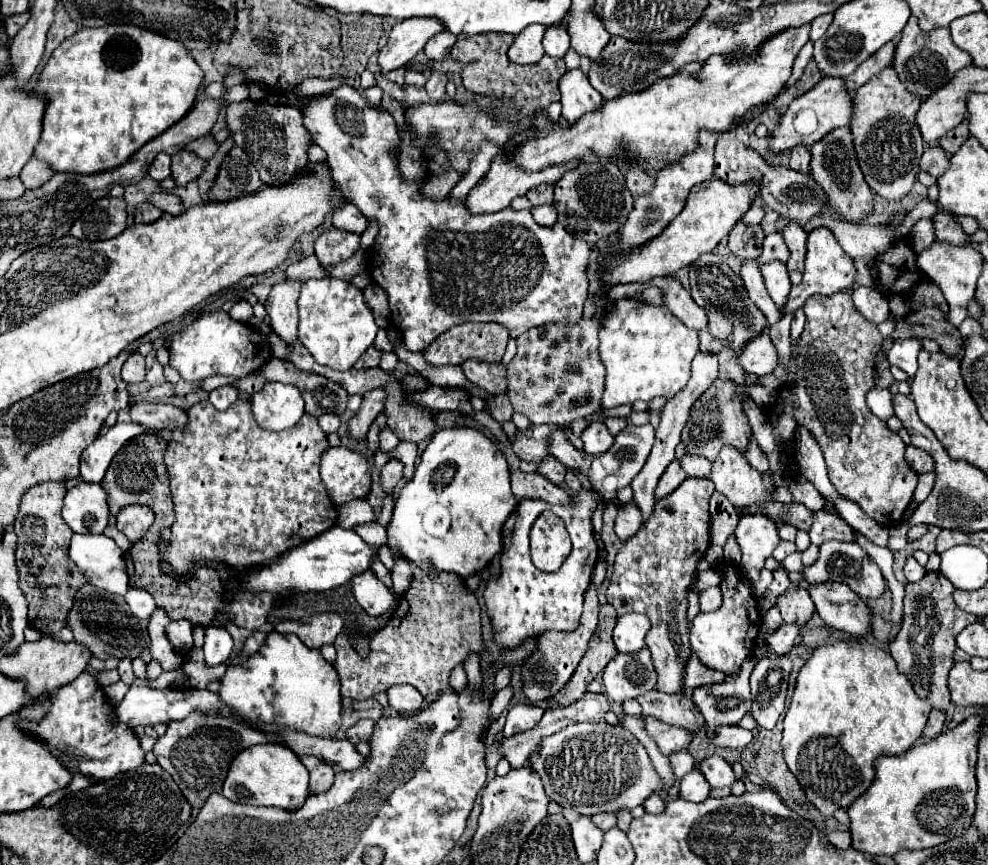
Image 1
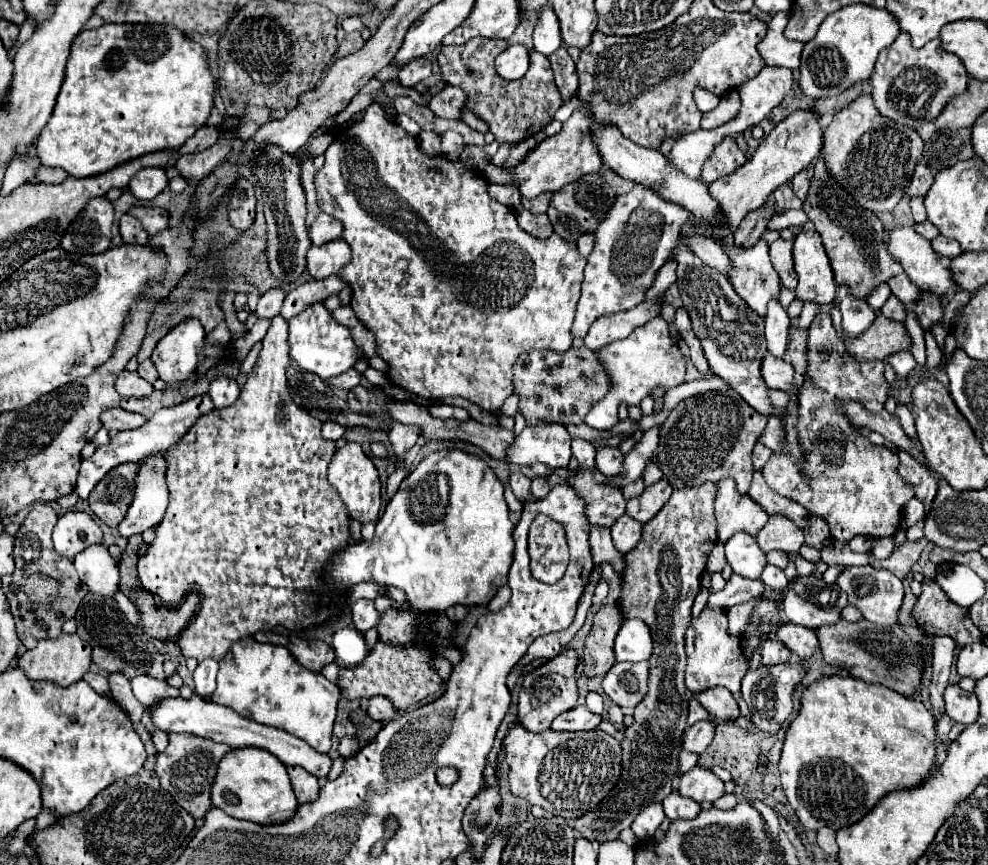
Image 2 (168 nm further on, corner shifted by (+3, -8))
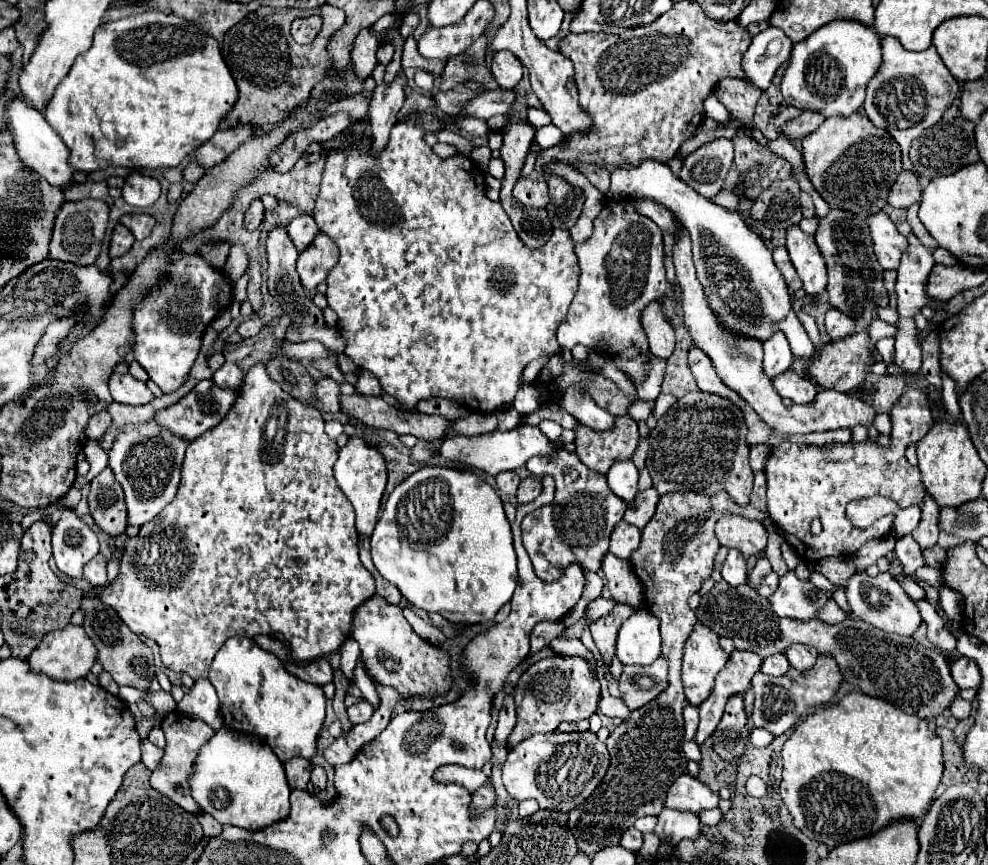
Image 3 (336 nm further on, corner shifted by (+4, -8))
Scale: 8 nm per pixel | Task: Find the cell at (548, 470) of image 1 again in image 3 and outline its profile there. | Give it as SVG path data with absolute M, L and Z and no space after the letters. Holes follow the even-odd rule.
M528 477L528 479L524 479L520 483L518 493L516 493L516 499L518 499L518 503L530 503L540 493L542 493L542 481L538 477Z

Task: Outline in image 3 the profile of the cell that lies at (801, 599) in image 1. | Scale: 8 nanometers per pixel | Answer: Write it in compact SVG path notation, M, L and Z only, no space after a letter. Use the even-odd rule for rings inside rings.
M804 643L790 645L784 655L790 661L790 665L796 667L798 671L810 669L816 663L816 659L818 659L818 651L814 651L810 645L804 645Z

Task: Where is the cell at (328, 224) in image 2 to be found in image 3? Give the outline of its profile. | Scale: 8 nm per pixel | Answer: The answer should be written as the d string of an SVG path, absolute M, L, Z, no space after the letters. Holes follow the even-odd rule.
M298 215L296 219L292 219L288 223L288 235L292 237L298 251L304 251L314 241L314 235L318 235L318 233L320 233L320 229L314 223L312 215Z

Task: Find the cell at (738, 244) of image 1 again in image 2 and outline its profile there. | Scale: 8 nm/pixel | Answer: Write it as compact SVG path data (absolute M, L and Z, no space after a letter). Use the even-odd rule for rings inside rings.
M769 205L749 211L749 215L741 221L741 225L735 231L735 245L741 249L741 247L749 247L749 245L757 243L775 213L777 213L775 207L769 207Z

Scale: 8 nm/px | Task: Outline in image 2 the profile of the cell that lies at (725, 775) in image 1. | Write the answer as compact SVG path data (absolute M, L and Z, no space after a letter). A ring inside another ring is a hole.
M701 767L685 771L679 779L677 791L679 791L679 795L689 797L697 803L703 803L703 801L713 803L725 793L723 781L719 777L715 777L709 769L701 769Z

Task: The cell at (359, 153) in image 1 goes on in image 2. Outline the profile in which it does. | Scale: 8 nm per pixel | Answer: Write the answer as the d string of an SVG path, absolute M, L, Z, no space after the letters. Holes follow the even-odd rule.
M371 103L363 117L359 121L353 121L345 133L343 139L335 139L329 149L325 151L325 165L315 175L315 187L317 187L317 199L321 211L335 217L343 225L343 239L351 247L351 261L337 273L339 279L343 279L353 295L351 295L351 307L357 315L357 319L375 335L377 343L377 355L387 363L389 371L387 377L401 389L411 391L421 397L463 397L475 405L479 405L483 411L497 413L505 399L513 393L513 373L511 365L521 353L527 353L531 349L553 349L553 351L567 351L571 347L571 323L575 317L577 301L581 295L581 283L583 283L583 269L587 259L577 251L577 245L571 241L561 239L557 233L553 233L549 239L539 241L531 235L527 235L523 229L519 229L517 219L509 207L505 207L499 201L493 201L487 193L487 179L479 171L467 169L459 161L449 161L443 155L429 157L421 151L419 141L407 133L401 125L391 123L383 109L377 103Z

